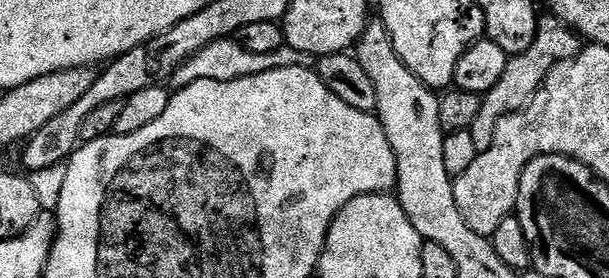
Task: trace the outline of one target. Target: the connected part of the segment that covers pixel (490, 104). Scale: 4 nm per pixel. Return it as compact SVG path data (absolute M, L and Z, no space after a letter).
M542 16L537 22L535 43L531 43L531 47L527 47L527 51L523 51L523 55L515 55L509 59L507 71L503 71L499 83L495 83L495 87L491 87L491 91L481 98L479 115L469 128L471 139L475 139L477 152L485 153L487 147L491 147L491 143L495 139L495 127L499 127L501 120L507 115L518 113L520 109L529 106L537 92L543 87L547 75L551 75L554 67L561 61L578 57L582 48L583 38L578 33L564 25L558 17Z

